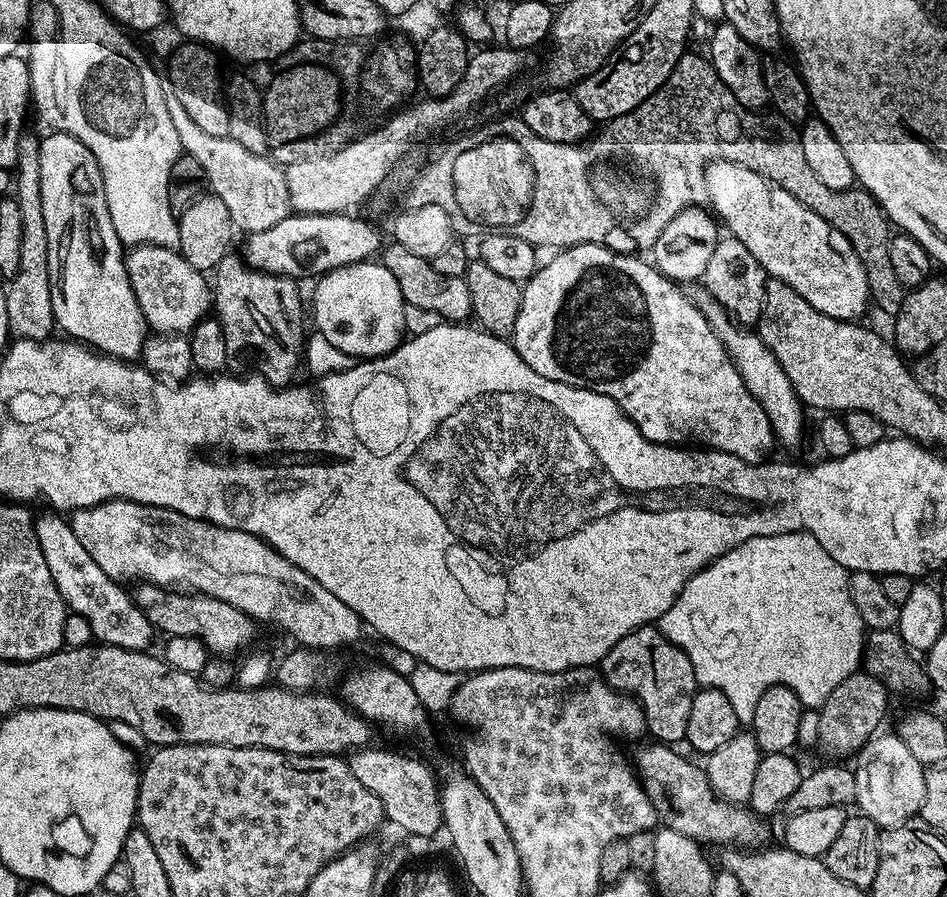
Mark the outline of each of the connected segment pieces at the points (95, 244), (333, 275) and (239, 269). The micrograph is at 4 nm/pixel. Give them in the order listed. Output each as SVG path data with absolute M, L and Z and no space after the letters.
M67 134L61 136L57 148L47 142L41 143L40 146L42 218L46 218L46 239L50 242L50 302L54 306L56 328L64 331L61 333L65 337L105 356L132 362L143 353L150 329L139 308L138 298L131 288L125 264L126 248L114 230L114 222L110 222L102 174L95 158L80 141Z
M365 262L336 268L332 272L325 272L315 281L316 289L310 300L310 316L316 319L315 331L326 338L331 345L357 358L379 358L393 352L405 339L406 331L403 322L404 299L402 290L398 290L398 282L394 282L394 274L386 270L386 266L379 262Z
M240 254L224 256L214 270L215 276L214 316L225 334L227 367L251 370L275 388L291 385L296 367L301 367L306 343L306 304L300 301L297 281L254 270Z

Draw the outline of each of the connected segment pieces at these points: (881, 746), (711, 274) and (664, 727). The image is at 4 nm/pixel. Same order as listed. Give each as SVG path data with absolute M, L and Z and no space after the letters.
M890 732L890 734L878 734L875 735L862 750L860 750L857 753L856 760L858 760L858 766L855 765L854 771L856 773L856 798L855 803L857 806L859 805L859 811L866 817L870 817L871 820L878 825L882 830L886 828L897 828L898 826L902 824L909 823L913 818L920 816L920 808L923 806L923 799L926 795L926 778L924 777L926 768L922 764L918 762L916 758L914 758L913 753L911 753L910 749L908 749L908 746L904 744L901 737L899 737L897 734Z
M728 234L716 241L714 255L706 265L702 277L702 288L724 307L725 312L737 324L752 326L752 323L755 325L761 319L764 311L769 279L768 273L758 262L758 258L754 258L754 254L750 254L750 250L746 250L746 246L738 242L738 238Z
M659 627L639 628L626 634L605 654L598 671L611 688L627 692L640 703L644 727L650 736L652 732L653 741L676 746L685 739L692 697L698 691L694 666L681 648L660 633Z

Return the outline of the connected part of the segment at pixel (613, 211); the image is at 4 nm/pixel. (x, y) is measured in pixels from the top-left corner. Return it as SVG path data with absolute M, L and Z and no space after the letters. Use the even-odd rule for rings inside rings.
M685 54L674 66L670 78L666 78L666 82L657 92L650 94L650 98L646 98L646 102L642 102L637 108L622 114L618 118L607 121L601 127L604 128L601 132L599 130L593 131L591 135L577 143L563 144L562 142L550 142L546 138L538 138L538 134L534 134L534 130L530 130L530 126L526 126L523 118L516 117L515 120L512 116L506 117L505 120L492 120L489 124L484 124L481 128L476 128L473 132L468 132L465 136L460 136L457 140L450 141L417 174L416 181L413 182L412 189L408 192L407 207L440 207L445 212L446 218L450 218L450 226L457 237L476 236L475 238L483 238L485 236L493 236L494 234L506 234L514 238L522 238L527 244L532 245L537 250L543 250L543 248L563 250L573 248L579 244L600 244L603 248L609 248L611 252L636 254L641 251L639 248L651 250L658 242L658 234L662 234L662 230L666 230L666 222L670 222L670 218L674 218L674 214L682 214L682 210L686 210L690 206L700 206L705 203L704 165L718 160L729 160L735 164L746 166L758 174L762 174L768 180L771 180L773 184L782 186L782 190L794 194L794 198L798 198L798 202L802 202L802 206L814 210L814 214L818 214L818 218L826 218L826 222L830 222L830 226L837 228L852 243L858 258L862 262L862 266L866 270L868 294L871 303L875 307L877 304L882 311L888 312L888 314L894 314L900 308L906 290L902 286L902 282L898 282L898 277L894 275L894 270L890 266L890 238L894 235L894 232L890 227L888 217L884 215L883 210L880 208L880 203L870 193L861 190L859 187L853 186L848 189L832 190L825 183L821 183L817 175L814 174L812 167L806 162L805 151L802 150L802 142L800 141L800 132L797 125L790 123L786 118L773 114L771 111L753 110L742 106L742 102L738 102L738 98L734 98L734 94L730 94L726 82L722 82L722 78L718 78L711 59L705 58L703 55L701 56ZM676 164L680 168L688 168L688 172L692 176L676 176Z

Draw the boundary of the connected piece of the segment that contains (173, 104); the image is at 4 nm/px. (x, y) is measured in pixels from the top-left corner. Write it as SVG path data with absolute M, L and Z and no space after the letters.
M155 59L152 69L161 76L166 110L169 111L170 122L173 123L174 130L177 131L181 151L196 159L204 168L208 180L207 187L213 195L225 203L226 210L230 211L233 225L247 234L258 230L268 230L288 216L291 213L291 204L283 169L273 163L269 157L256 155L246 150L244 146L239 145L227 135L207 134L206 130L199 129L190 118L190 114L183 109L182 102L179 101L173 80L167 76L167 63L163 59L161 61Z

